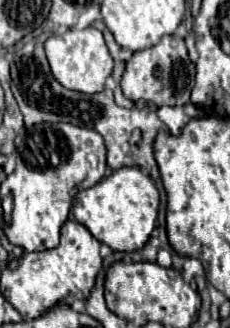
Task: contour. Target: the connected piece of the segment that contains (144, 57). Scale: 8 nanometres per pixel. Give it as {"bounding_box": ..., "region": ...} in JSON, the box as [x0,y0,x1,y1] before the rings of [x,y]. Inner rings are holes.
{"bounding_box":[122,35,194,107],"region":[[[166,35],[160,39],[160,43],[136,51],[128,61],[122,75],[122,91],[128,99],[134,103],[138,101],[152,101],[158,107],[162,105],[186,105],[190,101],[190,91],[194,87],[194,63],[188,59],[188,51],[184,45],[184,39],[178,35]]]}

